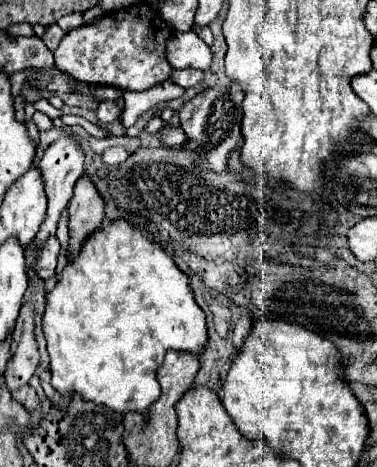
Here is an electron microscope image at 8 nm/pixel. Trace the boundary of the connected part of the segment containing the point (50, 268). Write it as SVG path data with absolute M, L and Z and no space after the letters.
M51 235L51 239L47 239L47 243L43 243L43 251L39 251L39 259L37 259L37 267L35 273L41 279L51 279L55 275L55 267L57 267L57 257L59 257L61 245L57 241L55 235Z

